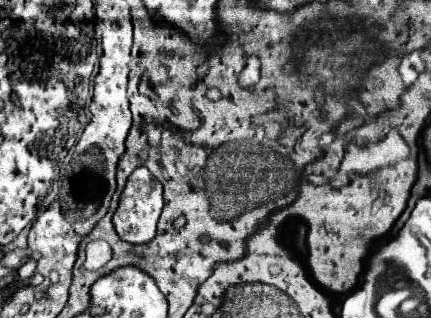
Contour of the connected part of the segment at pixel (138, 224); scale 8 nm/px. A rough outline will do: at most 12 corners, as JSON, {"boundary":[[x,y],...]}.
{"boundary":[[147,167],[129,175],[113,215],[127,243],[155,237],[163,187]]}

